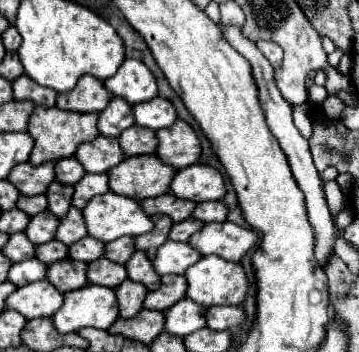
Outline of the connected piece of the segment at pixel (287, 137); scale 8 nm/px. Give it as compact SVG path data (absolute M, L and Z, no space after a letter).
M217 23L217 27L221 29L221 35L227 39L227 43L231 47L235 47L249 63L251 63L251 73L253 73L253 79L255 79L255 85L257 85L257 97L259 97L259 105L265 113L265 121L269 125L269 131L275 135L275 139L279 141L279 145L283 147L287 159L289 159L289 165L291 165L291 171L293 171L293 177L299 185L299 189L305 193L305 203L307 203L307 211L309 211L309 221L315 229L315 237L317 237L317 245L315 245L315 257L319 261L319 265L325 265L325 261L331 257L331 249L333 249L333 217L331 217L331 211L327 207L327 201L325 201L325 191L323 191L323 183L321 183L321 177L313 165L313 159L311 159L311 153L309 153L309 143L307 139L299 133L299 129L293 125L293 117L291 117L291 105L283 99L283 95L279 93L277 85L275 85L275 71L271 67L271 63L263 57L263 53L257 49L257 45L253 41L249 41L247 37L243 37L241 29L239 27L233 27L233 25L223 25L223 23Z

